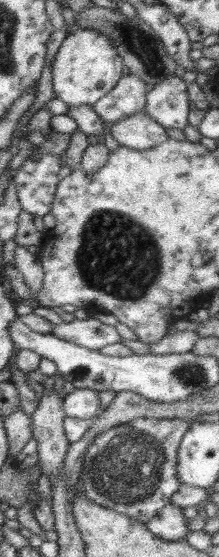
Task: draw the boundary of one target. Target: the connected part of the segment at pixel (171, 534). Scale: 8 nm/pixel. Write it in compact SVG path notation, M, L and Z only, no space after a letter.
M171 502L161 510L149 522L146 527L158 537L169 541L186 540L190 532L187 527L189 519L183 516L183 509L172 505Z

